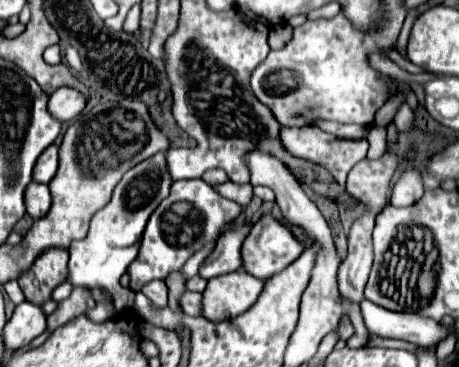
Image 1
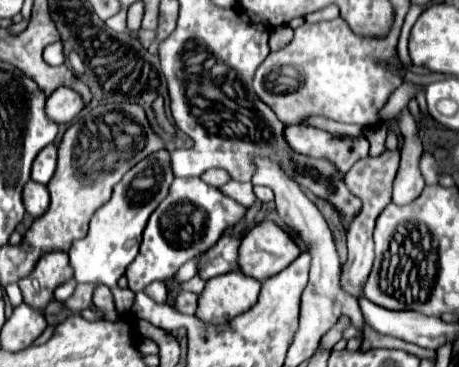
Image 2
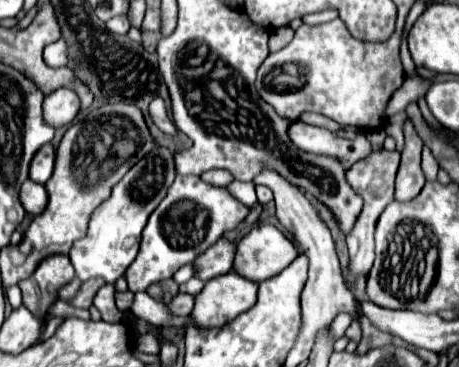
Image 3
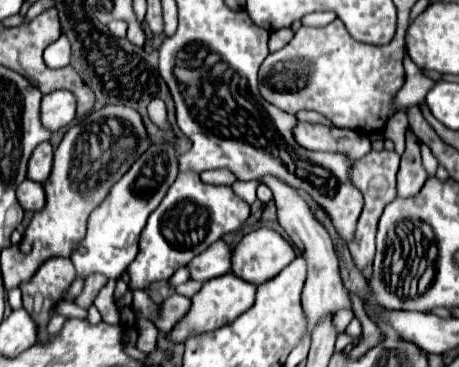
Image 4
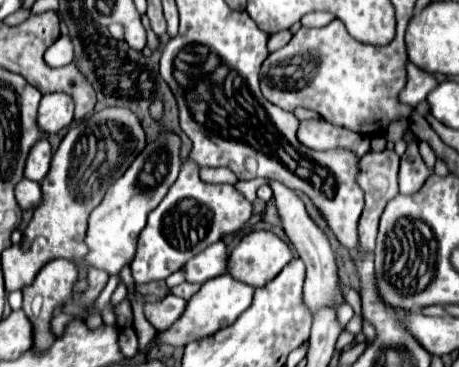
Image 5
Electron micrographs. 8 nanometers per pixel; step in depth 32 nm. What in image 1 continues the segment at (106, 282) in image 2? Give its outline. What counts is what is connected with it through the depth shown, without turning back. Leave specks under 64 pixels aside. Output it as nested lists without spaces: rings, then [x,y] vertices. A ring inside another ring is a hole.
[[[156,154],[150,160],[144,160],[136,164],[132,170],[128,170],[124,178],[118,182],[118,186],[114,188],[112,200],[94,214],[88,236],[80,242],[70,244],[70,262],[68,262],[66,280],[74,288],[82,286],[90,292],[96,288],[110,290],[117,311],[132,308],[134,292],[120,286],[120,276],[128,270],[128,266],[136,258],[144,226],[150,214],[156,210],[156,206],[168,196],[170,184],[172,184],[172,178],[168,176],[164,154]]]

